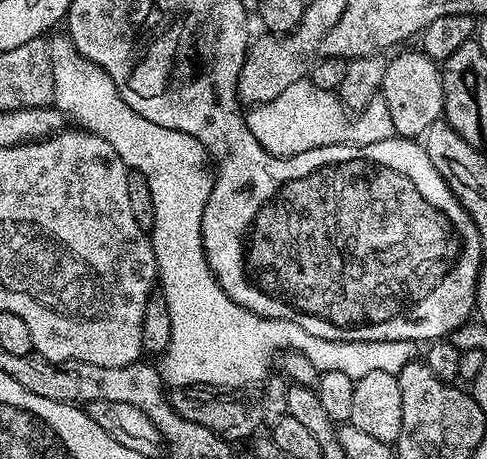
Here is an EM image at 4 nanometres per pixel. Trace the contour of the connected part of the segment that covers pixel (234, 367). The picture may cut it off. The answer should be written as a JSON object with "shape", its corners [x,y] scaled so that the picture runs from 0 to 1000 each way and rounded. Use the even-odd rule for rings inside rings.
{"shape":[[[113,70],[97,94],[101,131],[109,139],[109,200],[113,237],[129,246],[131,259],[146,257],[164,283],[207,296],[248,340],[248,349],[275,377],[298,383],[306,401],[306,418],[314,427],[314,488],[306,495],[306,516],[314,558],[326,586],[324,621],[343,656],[347,697],[351,699],[351,739],[343,763],[331,776],[331,813],[345,843],[363,841],[446,841],[452,845],[515,845],[515,839],[538,834],[550,821],[548,804],[556,786],[583,767],[604,767],[626,776],[651,802],[657,815],[667,810],[708,810],[708,819],[731,826],[758,819],[758,810],[799,810],[817,815],[832,793],[854,786],[864,771],[862,747],[848,741],[659,741],[659,732],[643,732],[626,723],[618,706],[579,702],[567,693],[532,693],[520,680],[495,671],[454,627],[429,584],[417,516],[413,514],[413,471],[421,462],[421,444],[429,436],[429,418],[437,418],[441,381],[429,351],[425,325],[380,288],[363,288],[355,279],[339,279],[331,270],[314,270],[310,257],[290,253],[248,218],[232,174],[191,131],[166,122],[136,70]]]}

